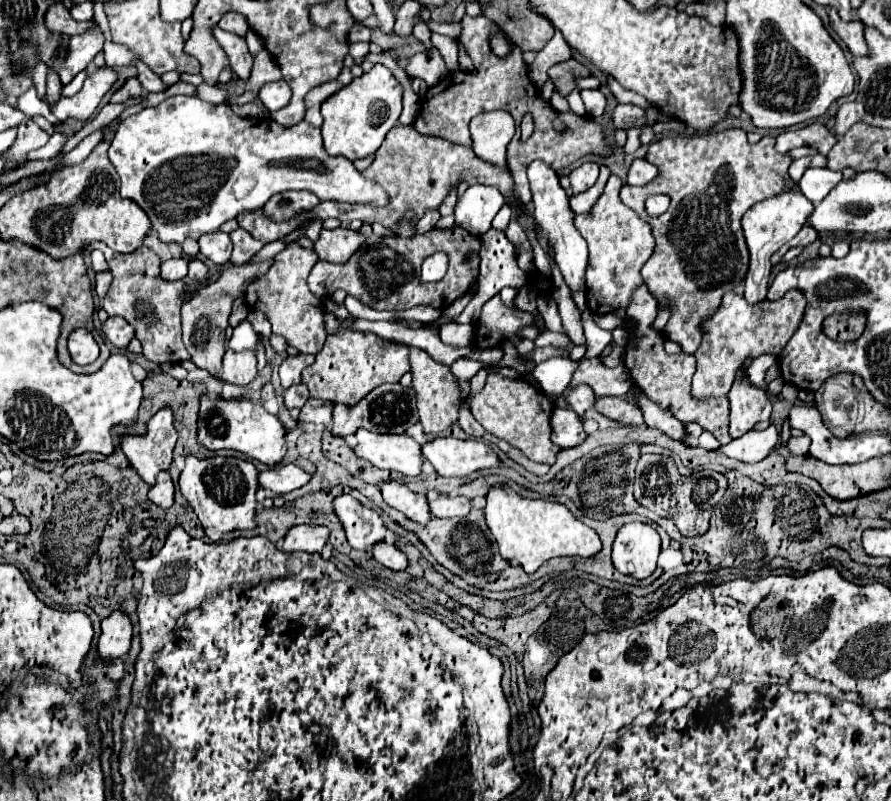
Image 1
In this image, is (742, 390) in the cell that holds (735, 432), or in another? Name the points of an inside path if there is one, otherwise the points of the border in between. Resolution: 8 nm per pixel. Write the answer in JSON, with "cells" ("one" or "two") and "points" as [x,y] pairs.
{"cells":"one","points":[[734,432]]}

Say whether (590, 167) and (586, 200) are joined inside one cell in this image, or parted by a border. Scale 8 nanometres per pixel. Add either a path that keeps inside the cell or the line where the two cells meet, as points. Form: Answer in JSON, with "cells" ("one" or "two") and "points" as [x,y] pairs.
{"cells":"two","points":[[570,196],[581,194],[582,192],[588,190],[588,188],[594,186],[596,180],[599,178],[599,166]]}

